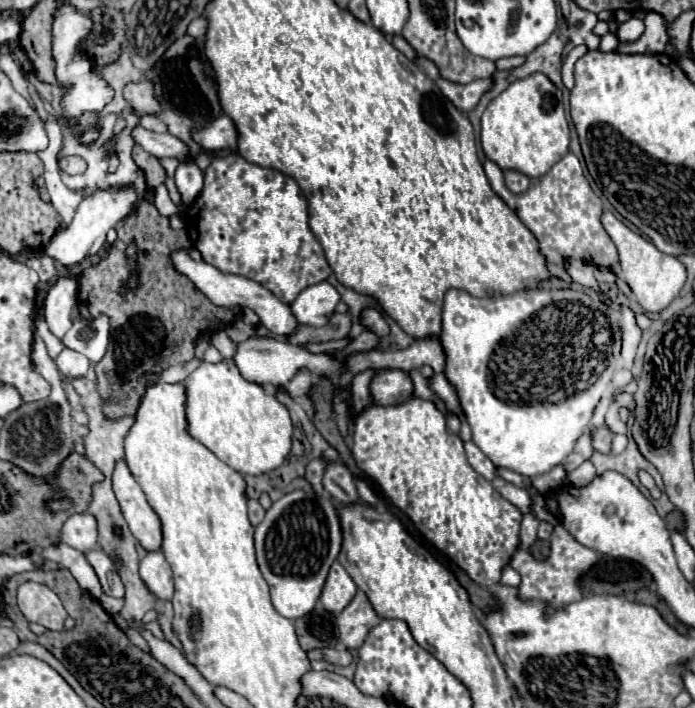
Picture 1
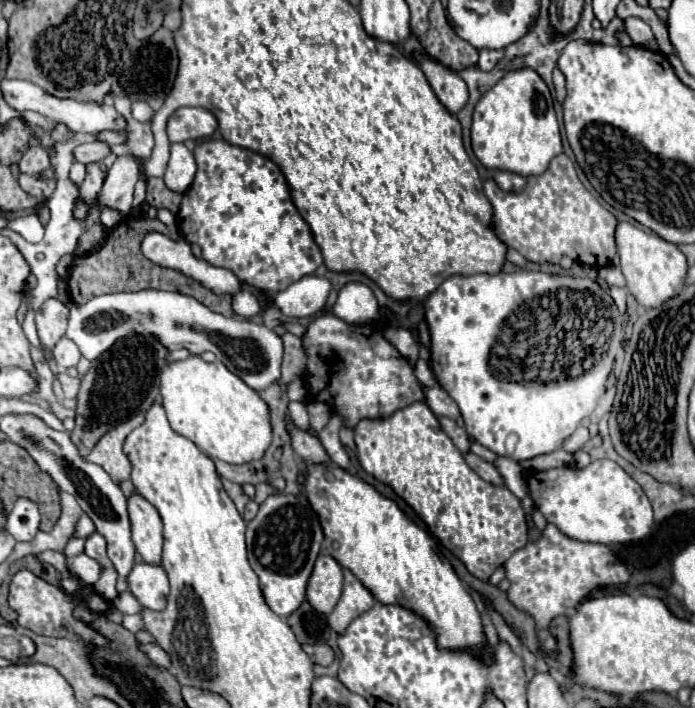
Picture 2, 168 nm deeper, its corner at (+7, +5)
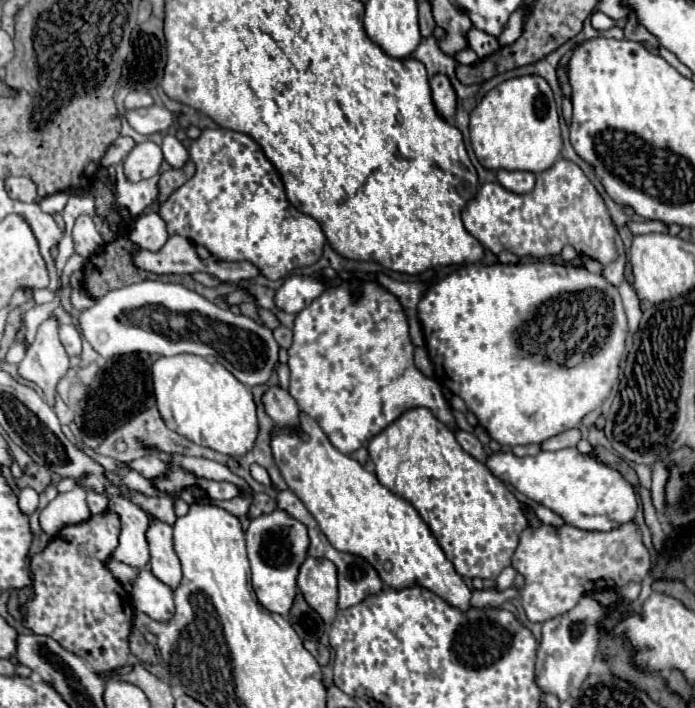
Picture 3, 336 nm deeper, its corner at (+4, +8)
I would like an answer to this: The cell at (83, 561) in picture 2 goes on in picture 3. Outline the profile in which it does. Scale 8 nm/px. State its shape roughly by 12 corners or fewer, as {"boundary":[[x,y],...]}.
{"boundary":[[107,560],[107,568],[119,582],[133,582],[135,568],[117,560]]}

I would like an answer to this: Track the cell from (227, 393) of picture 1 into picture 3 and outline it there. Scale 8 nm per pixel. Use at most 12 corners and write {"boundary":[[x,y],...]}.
{"boundary":[[193,354],[153,364],[167,428],[233,458],[255,446],[253,394]]}

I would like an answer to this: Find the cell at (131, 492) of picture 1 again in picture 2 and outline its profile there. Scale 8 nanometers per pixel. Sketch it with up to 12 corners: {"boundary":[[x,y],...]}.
{"boundary":[[140,495],[128,499],[132,541],[146,563],[162,561],[162,519]]}

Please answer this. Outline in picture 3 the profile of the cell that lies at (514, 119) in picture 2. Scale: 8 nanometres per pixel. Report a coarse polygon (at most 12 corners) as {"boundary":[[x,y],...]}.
{"boundary":[[537,74],[501,82],[471,112],[489,170],[543,172],[563,140]]}

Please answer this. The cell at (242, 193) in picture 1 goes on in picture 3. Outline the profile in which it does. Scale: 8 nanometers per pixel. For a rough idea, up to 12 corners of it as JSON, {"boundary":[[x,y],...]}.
{"boundary":[[241,132],[187,144],[169,234],[281,280],[319,262],[319,222]]}

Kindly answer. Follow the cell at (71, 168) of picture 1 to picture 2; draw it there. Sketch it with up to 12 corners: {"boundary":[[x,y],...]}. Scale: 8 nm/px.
{"boundary":[[104,141],[84,143],[74,149],[80,163],[100,163],[112,153]]}

